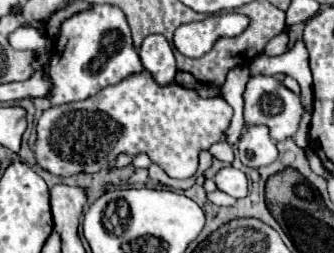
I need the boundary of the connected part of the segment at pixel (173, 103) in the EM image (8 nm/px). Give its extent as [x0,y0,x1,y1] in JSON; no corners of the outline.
[37,70,233,178]

